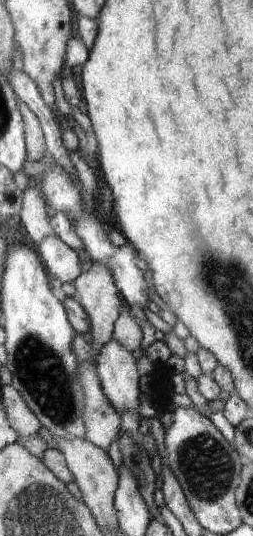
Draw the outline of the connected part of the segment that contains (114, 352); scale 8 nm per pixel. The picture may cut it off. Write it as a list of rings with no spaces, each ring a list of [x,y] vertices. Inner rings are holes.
[[[112,339],[103,346],[100,355],[98,355],[95,361],[95,365],[103,393],[114,409],[120,415],[122,415],[123,411],[137,412],[136,409],[140,402],[139,395],[141,393],[139,384],[143,380],[141,380],[137,373],[136,360],[132,352],[127,351],[118,341]]]

